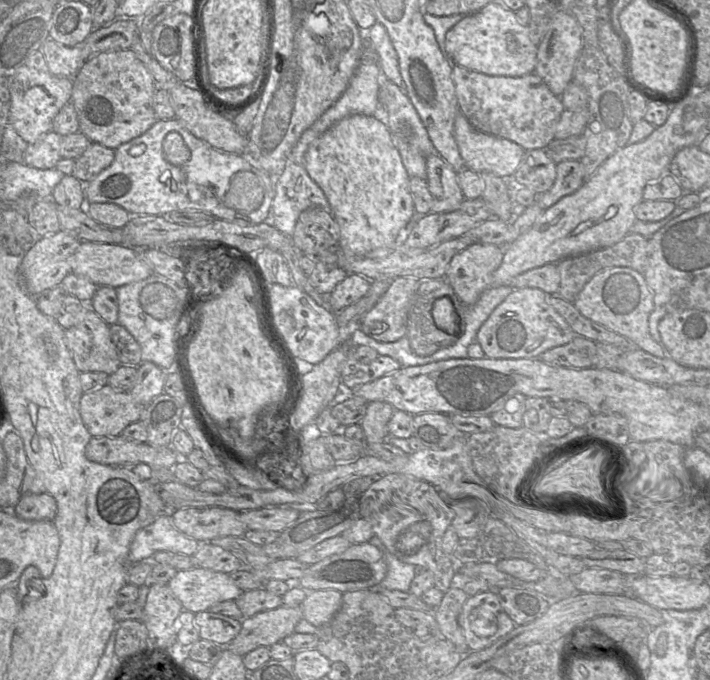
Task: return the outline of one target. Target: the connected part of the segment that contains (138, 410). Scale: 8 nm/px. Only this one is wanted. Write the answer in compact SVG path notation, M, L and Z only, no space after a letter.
M108 384L85 392L80 400L80 414L92 437L119 436L128 425L140 419L142 411L143 406L135 402L129 391L116 390Z

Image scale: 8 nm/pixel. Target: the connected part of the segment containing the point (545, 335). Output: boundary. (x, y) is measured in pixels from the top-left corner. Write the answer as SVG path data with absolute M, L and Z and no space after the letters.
M539 288L513 289L477 333L477 342L485 356L490 359L539 358L547 350L571 342L577 335L552 307L550 295Z

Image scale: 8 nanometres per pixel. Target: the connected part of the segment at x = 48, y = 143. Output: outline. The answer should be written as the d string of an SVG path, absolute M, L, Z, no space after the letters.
M53 130L43 135L32 144L27 144L23 163L38 169L56 167L61 157L61 140L63 136Z

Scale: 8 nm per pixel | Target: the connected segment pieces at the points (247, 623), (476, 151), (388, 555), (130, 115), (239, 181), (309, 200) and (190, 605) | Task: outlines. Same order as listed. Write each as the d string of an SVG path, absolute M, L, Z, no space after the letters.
M281 605L259 612L241 620L239 634L226 647L242 657L260 646L269 648L294 633L295 626L301 619L300 606Z
M459 112L454 120L454 137L465 168L477 173L491 172L511 180L525 154L525 149L519 144L477 130L462 112Z
M376 535L370 538L369 543L382 551L387 562L388 571L380 586L389 590L409 591L412 580L415 577L416 566L397 558Z
M131 49L105 51L91 56L83 62L73 78L71 102L78 116L79 131L91 142L111 149L118 148L145 133L158 121L152 108L155 91L156 83L153 77Z
M261 168L243 169L235 173L224 197L228 207L240 212L256 210L266 198L267 189L261 176Z
M288 161L283 173L275 178L275 196L271 205L272 225L287 236L293 235L301 212L310 207L320 207L332 215L328 199L319 185L308 175L303 165Z
M200 567L177 571L168 586L181 603L182 608L194 614L209 611L210 607L220 602L236 600L243 592L233 583L229 574Z

